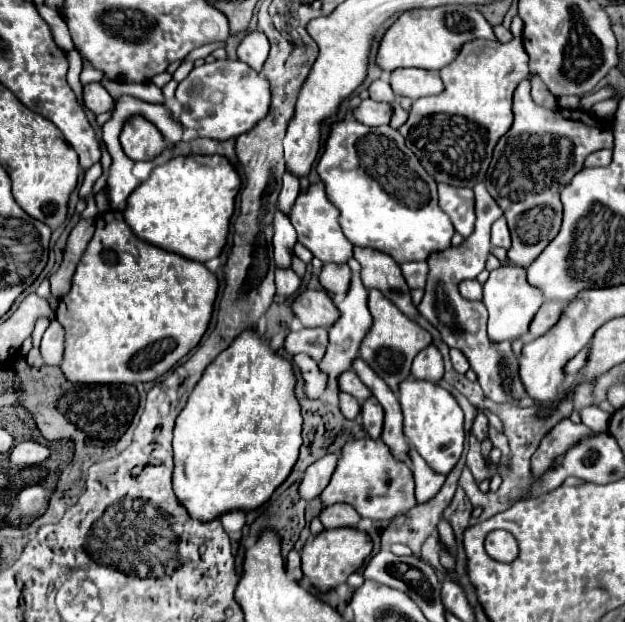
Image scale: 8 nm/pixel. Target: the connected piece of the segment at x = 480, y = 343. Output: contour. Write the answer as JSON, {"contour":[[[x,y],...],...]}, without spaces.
{"contour":[[[477,184],[473,192],[475,192],[475,214],[477,214],[475,230],[459,246],[451,245],[441,252],[429,254],[427,286],[425,286],[425,296],[419,304],[419,312],[439,330],[443,342],[449,348],[459,348],[467,356],[487,398],[497,402],[515,402],[525,392],[519,380],[517,356],[513,354],[511,344],[491,344],[487,340],[487,308],[483,306],[483,302],[473,302],[463,298],[457,288],[461,280],[477,278],[477,274],[485,270],[485,262],[491,252],[489,230],[491,230],[491,224],[503,216],[503,210],[491,198],[485,184]]]}

